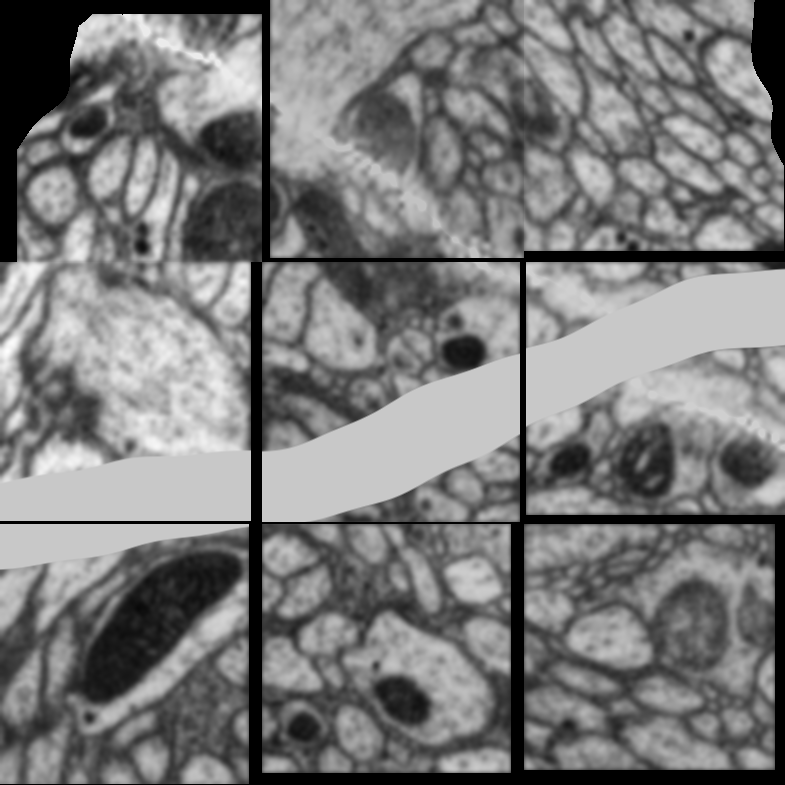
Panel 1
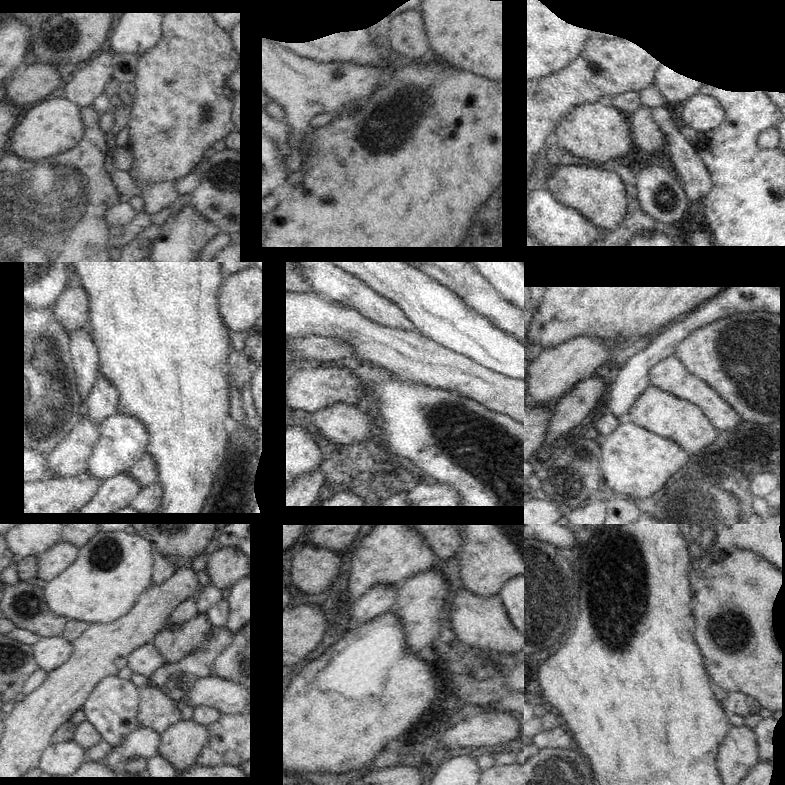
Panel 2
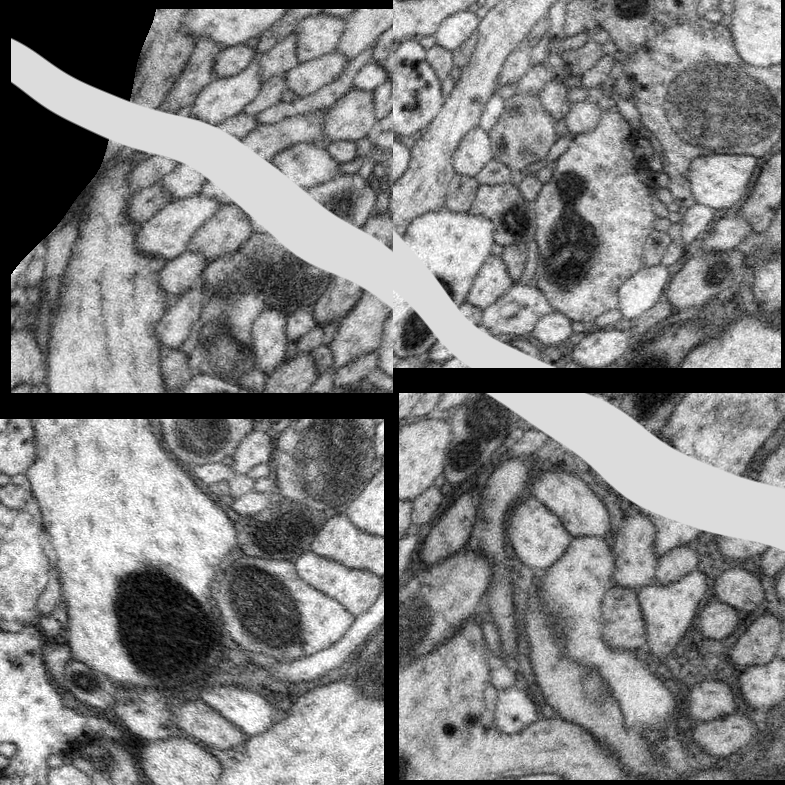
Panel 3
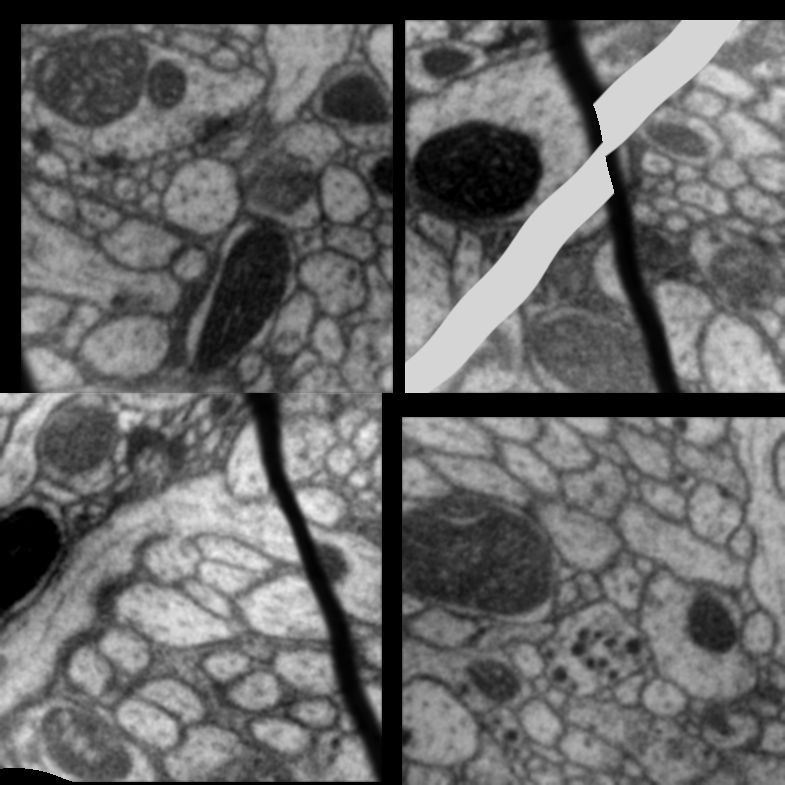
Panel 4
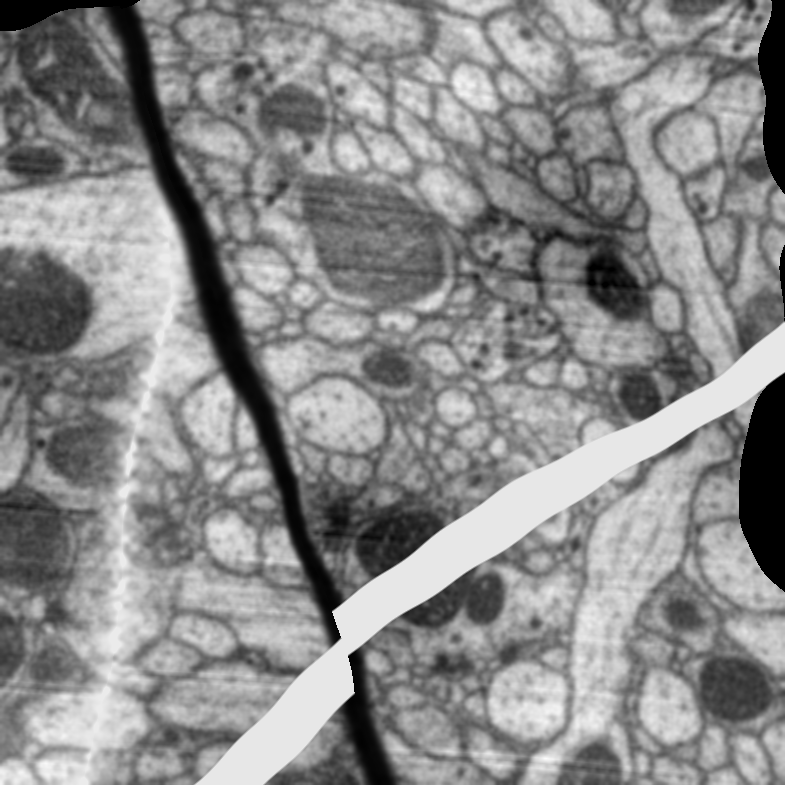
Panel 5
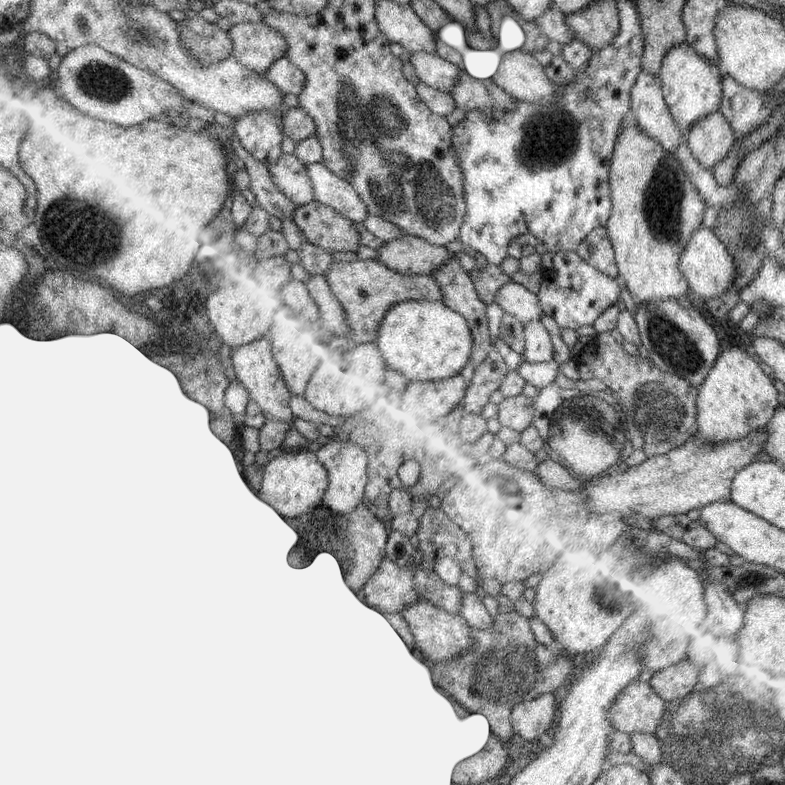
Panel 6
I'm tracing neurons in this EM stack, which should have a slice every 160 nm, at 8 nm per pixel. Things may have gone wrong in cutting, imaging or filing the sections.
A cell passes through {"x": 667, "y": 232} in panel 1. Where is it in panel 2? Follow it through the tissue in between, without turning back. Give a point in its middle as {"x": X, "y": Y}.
{"x": 144, "y": 741}

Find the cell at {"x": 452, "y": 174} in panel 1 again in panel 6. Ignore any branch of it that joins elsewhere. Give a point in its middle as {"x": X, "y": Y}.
{"x": 323, "y": 226}

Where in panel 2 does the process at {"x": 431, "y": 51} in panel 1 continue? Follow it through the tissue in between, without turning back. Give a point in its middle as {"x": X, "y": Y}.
{"x": 71, "y": 309}

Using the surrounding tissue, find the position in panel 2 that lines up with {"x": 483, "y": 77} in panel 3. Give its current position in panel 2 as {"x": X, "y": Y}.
{"x": 42, "y": 707}

